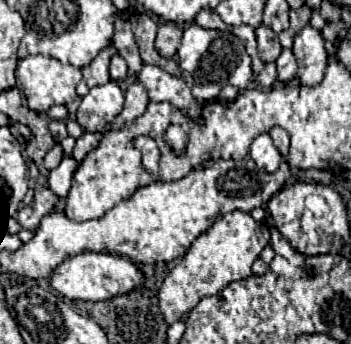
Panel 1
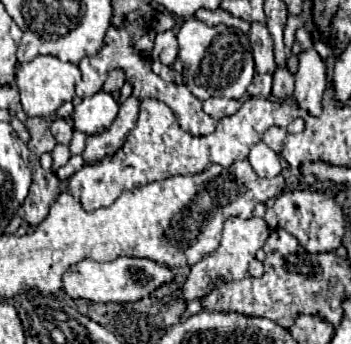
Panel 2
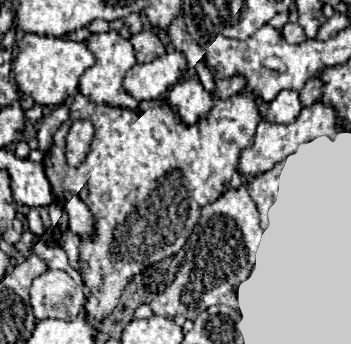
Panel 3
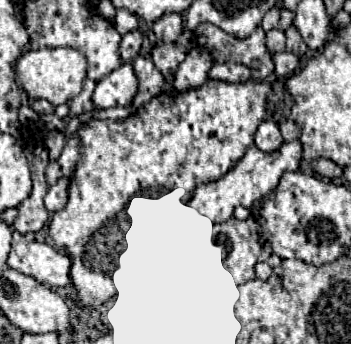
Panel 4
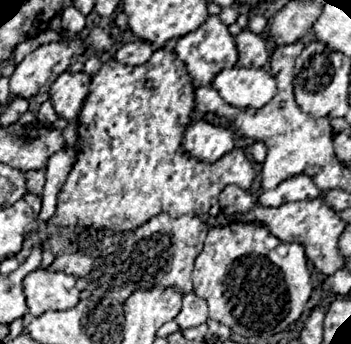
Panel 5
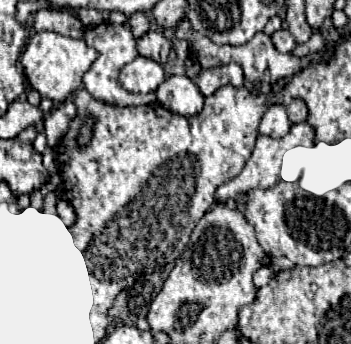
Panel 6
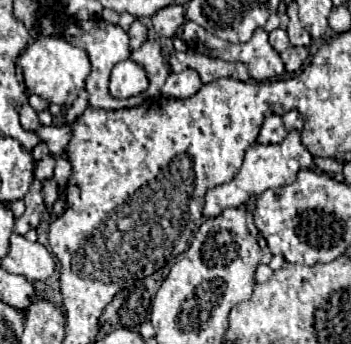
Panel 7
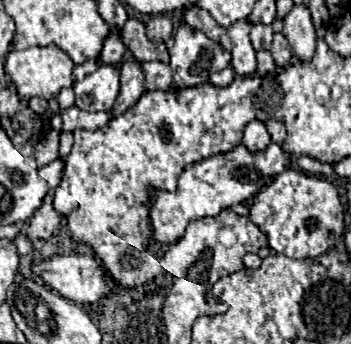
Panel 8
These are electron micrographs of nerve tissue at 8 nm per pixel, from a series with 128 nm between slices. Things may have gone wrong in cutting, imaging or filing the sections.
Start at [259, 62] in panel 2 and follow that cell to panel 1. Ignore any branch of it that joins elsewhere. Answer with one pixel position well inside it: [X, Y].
[269, 49]

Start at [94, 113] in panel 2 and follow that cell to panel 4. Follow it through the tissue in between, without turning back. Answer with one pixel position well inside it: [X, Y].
[119, 90]

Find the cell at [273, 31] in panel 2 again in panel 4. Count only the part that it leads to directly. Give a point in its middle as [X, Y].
[271, 20]

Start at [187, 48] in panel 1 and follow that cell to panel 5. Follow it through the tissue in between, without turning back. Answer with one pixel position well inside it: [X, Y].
[204, 141]

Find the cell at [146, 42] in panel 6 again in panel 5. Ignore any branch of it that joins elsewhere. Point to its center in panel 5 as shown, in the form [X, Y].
[252, 52]

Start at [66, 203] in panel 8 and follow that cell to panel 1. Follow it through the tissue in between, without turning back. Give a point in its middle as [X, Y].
[60, 178]

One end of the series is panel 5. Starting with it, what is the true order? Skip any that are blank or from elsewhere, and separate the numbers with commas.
5, 3, 6, 7, 4, 8, 1, 2

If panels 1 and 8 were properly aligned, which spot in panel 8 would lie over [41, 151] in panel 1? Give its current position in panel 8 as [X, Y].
[31, 145]

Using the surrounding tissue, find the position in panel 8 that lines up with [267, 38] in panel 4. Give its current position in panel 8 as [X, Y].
[257, 32]

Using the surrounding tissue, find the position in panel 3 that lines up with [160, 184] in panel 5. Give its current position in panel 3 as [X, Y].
[178, 183]

